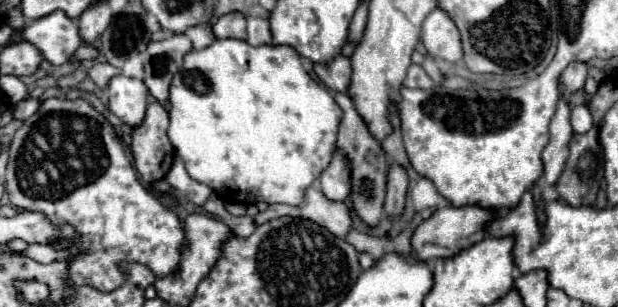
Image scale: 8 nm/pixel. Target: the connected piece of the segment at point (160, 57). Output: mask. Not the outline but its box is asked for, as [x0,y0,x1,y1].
[145,34,191,102]

